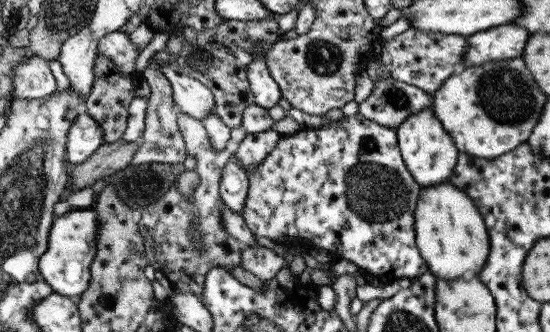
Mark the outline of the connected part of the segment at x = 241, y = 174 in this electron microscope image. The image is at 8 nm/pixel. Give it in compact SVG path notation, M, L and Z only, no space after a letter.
M232 155L222 170L218 187L220 201L233 213L241 214L247 190L248 179L245 170L241 170L241 166Z

